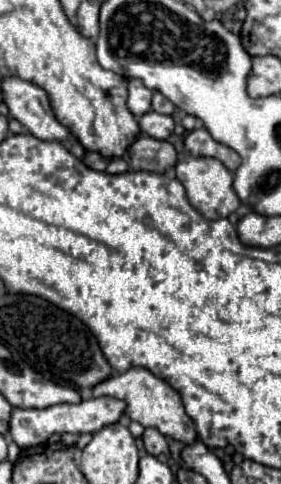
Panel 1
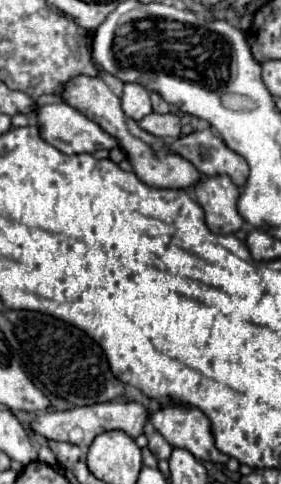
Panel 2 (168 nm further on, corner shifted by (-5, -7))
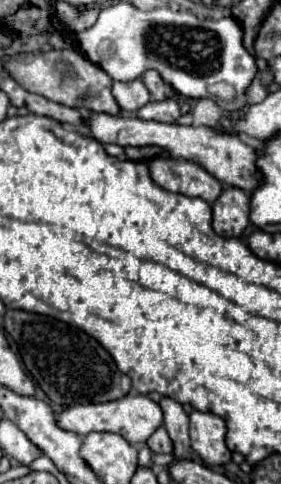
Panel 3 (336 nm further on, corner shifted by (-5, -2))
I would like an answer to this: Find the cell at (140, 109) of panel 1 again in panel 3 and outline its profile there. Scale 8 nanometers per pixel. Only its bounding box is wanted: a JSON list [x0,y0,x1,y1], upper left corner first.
[113,79,151,111]

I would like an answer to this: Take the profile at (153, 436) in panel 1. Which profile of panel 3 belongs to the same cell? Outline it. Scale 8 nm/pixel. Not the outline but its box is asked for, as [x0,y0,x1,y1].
[147,427,173,453]

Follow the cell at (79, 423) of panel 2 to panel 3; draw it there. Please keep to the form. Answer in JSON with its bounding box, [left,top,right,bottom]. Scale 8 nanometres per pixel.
[57,395,163,443]

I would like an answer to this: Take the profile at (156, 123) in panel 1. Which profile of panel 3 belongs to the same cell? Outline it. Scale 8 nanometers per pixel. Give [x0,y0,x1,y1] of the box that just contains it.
[137,99,179,123]

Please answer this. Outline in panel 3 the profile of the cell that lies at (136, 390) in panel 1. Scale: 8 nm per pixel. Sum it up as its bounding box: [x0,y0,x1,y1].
[191,411,231,465]

